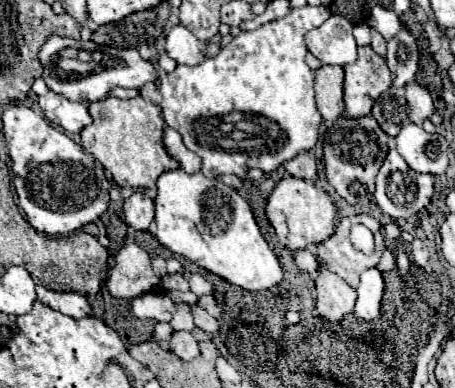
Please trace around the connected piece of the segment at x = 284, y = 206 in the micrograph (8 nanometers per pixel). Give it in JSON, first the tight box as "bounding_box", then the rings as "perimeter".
{"bounding_box":[265,174,337,250],"perimeter":[[[285,174],[275,184],[271,196],[267,198],[265,212],[267,212],[267,220],[275,228],[279,242],[285,244],[289,250],[303,250],[309,244],[319,244],[319,242],[327,240],[329,236],[333,236],[333,230],[335,230],[333,222],[337,216],[337,208],[331,202],[331,198],[327,196],[327,192],[317,188],[309,180],[293,178],[289,174]]]}

